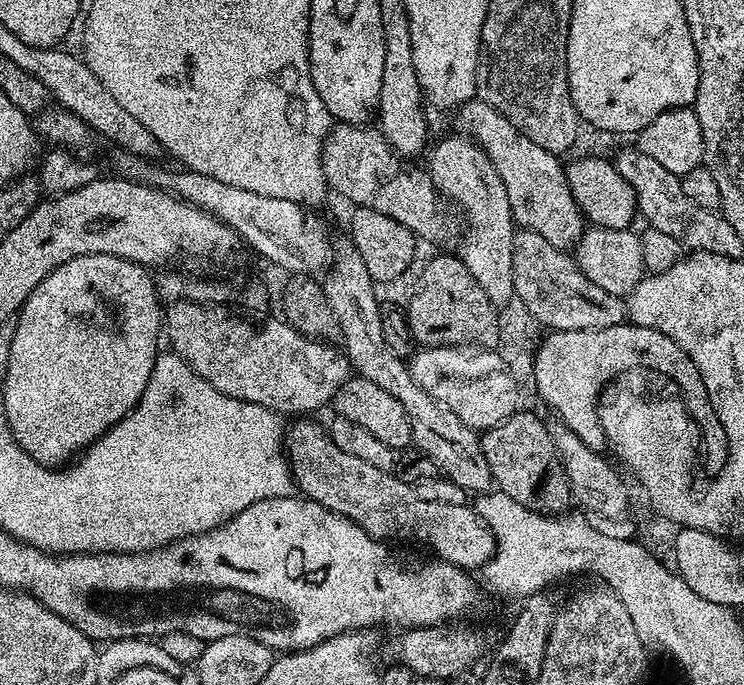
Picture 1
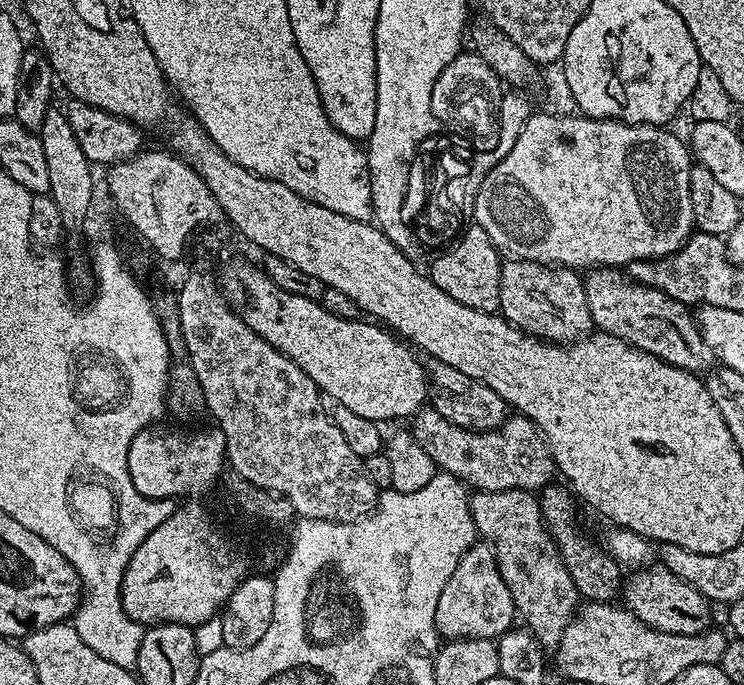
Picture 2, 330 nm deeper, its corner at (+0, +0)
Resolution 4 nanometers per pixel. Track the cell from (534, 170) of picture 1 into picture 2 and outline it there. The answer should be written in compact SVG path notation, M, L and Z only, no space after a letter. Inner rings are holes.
M616 266L591 269L583 281L592 322L599 331L614 334L614 338L622 338L622 342L687 372L704 374L713 367L712 351L706 346L689 305L662 294L662 290L640 284Z

